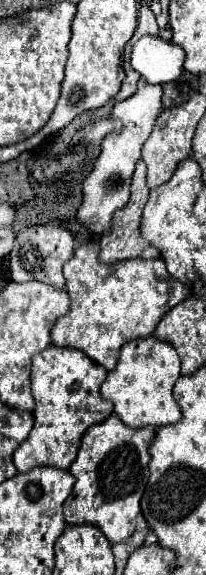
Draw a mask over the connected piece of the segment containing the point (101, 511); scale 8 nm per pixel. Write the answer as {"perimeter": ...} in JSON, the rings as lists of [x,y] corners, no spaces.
{"perimeter":[[[112,412],[104,422],[90,426],[82,436],[82,444],[70,472],[76,476],[74,490],[64,502],[64,520],[68,524],[94,524],[112,542],[124,542],[136,528],[140,498],[148,482],[148,446],[156,428],[130,428]]]}

